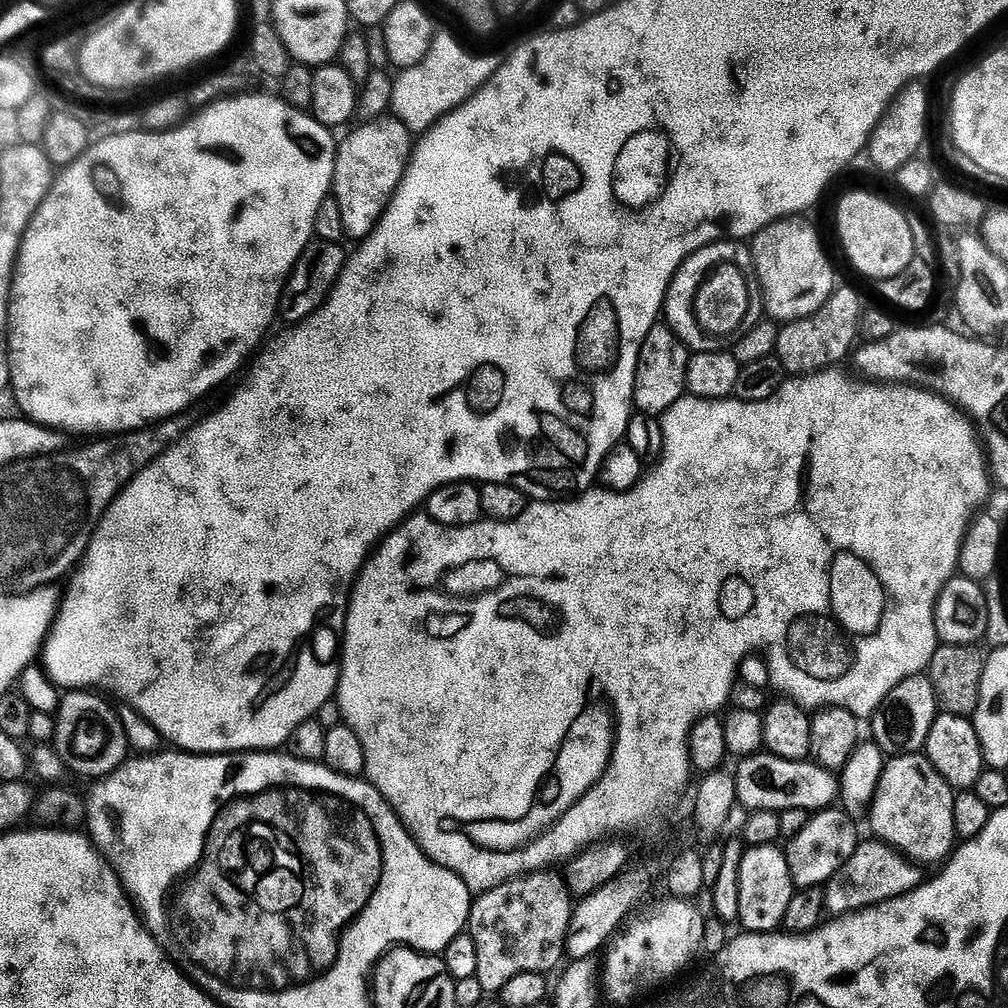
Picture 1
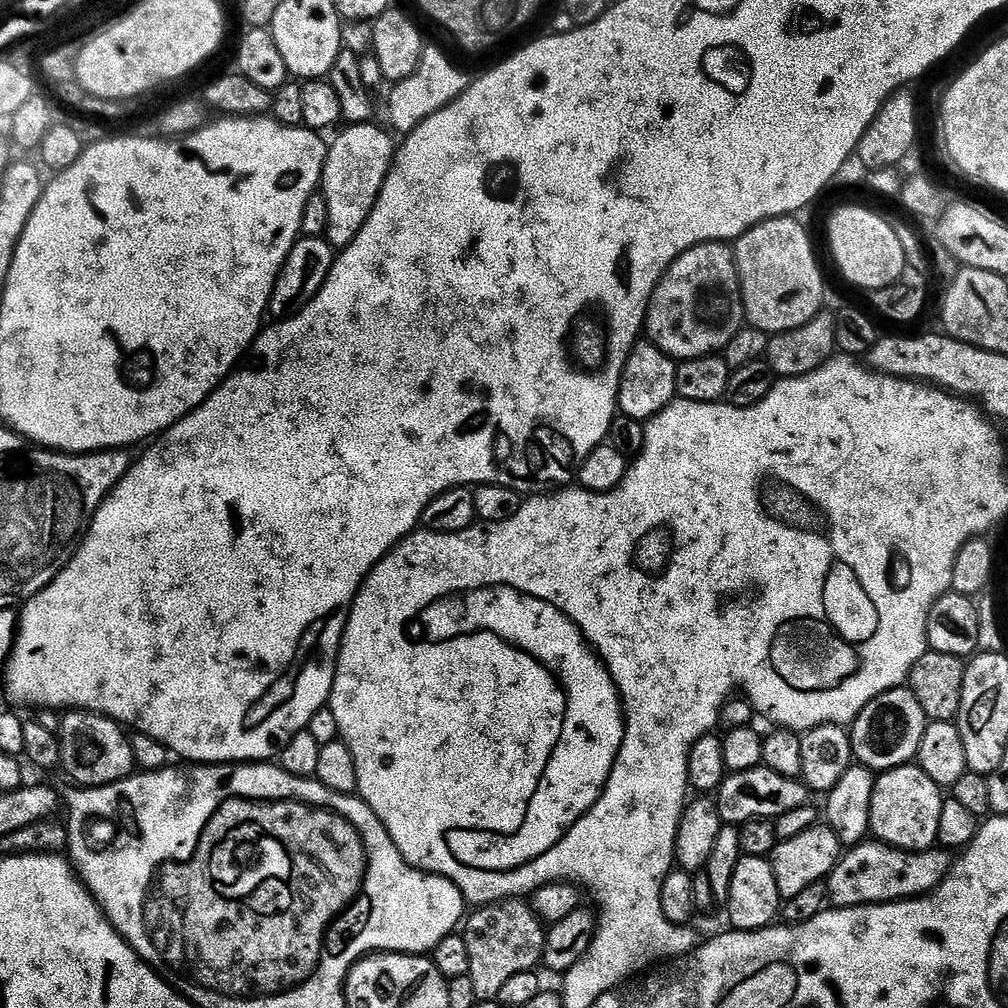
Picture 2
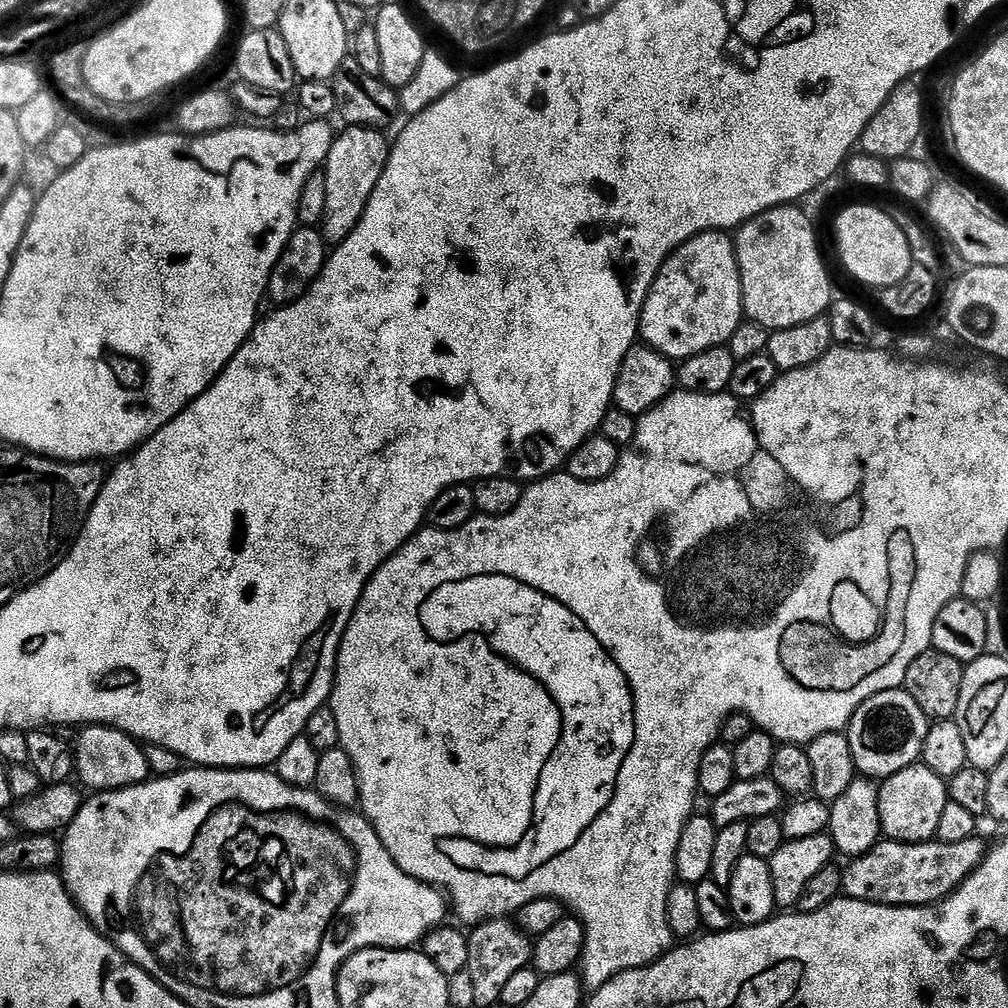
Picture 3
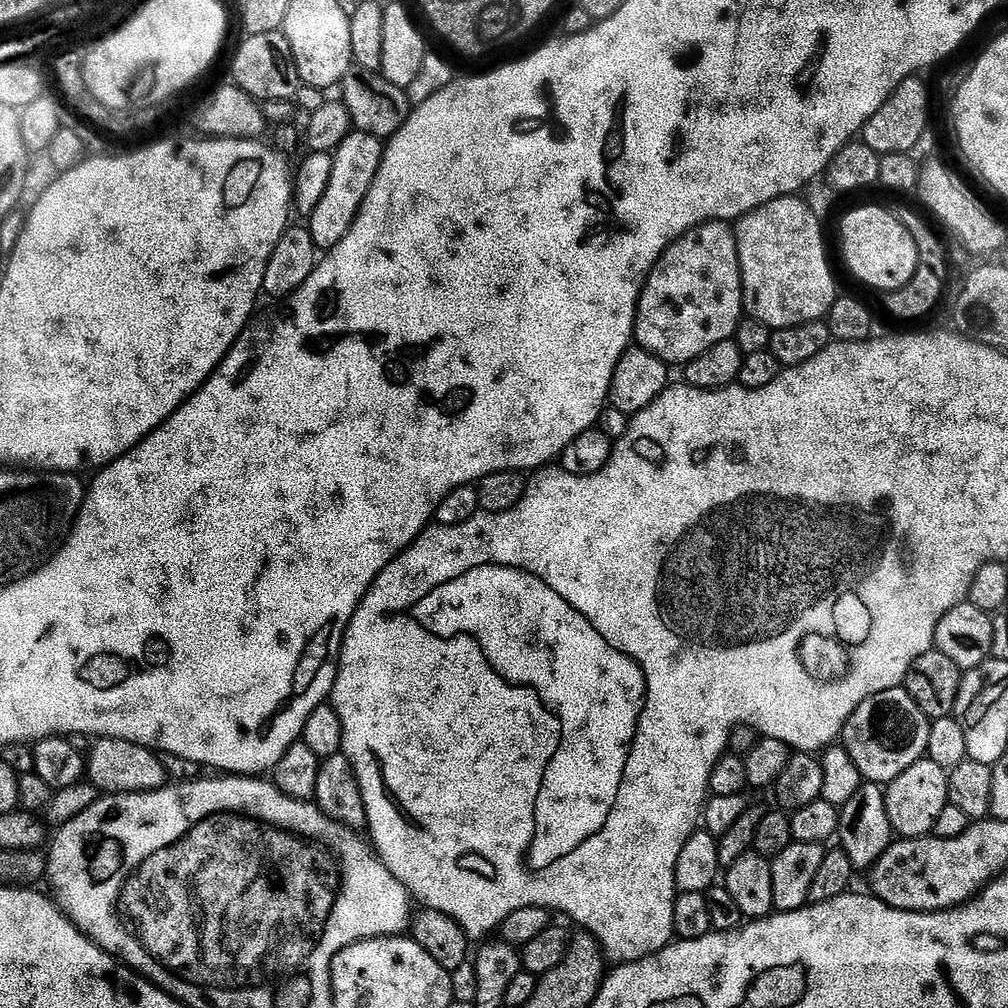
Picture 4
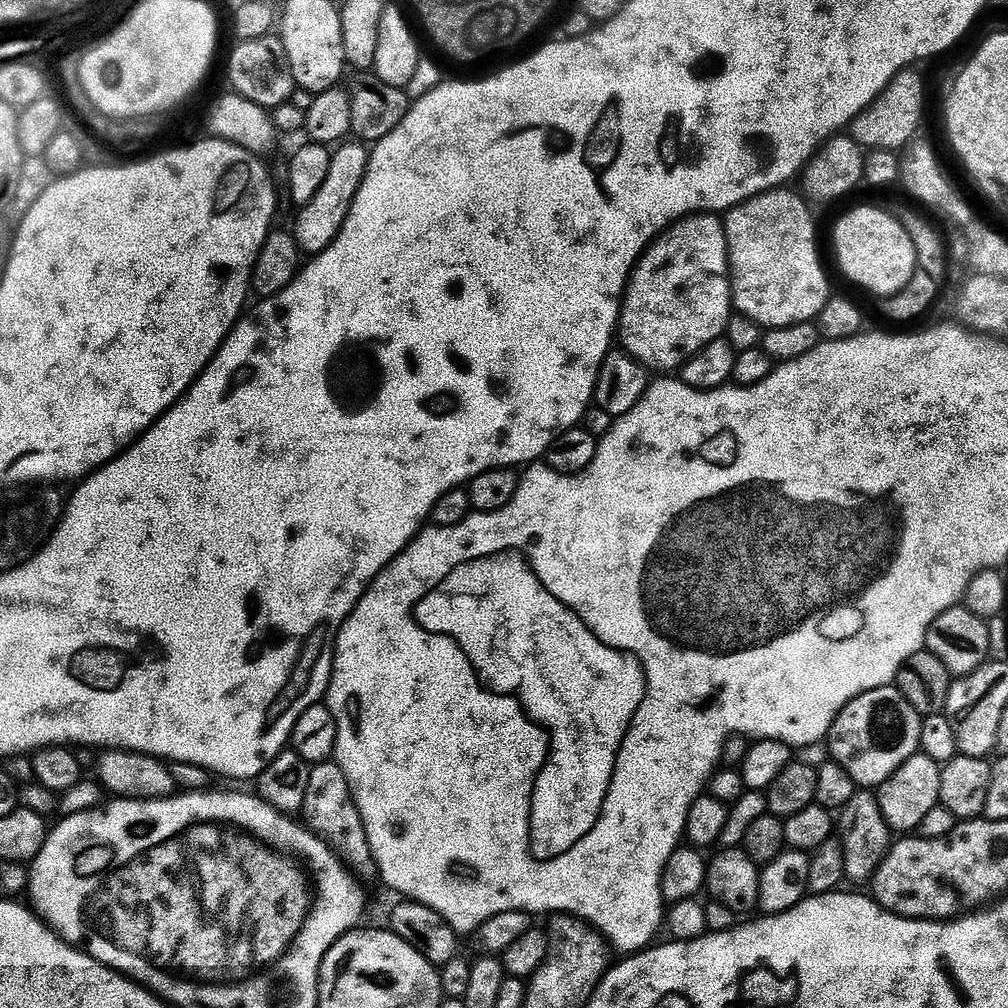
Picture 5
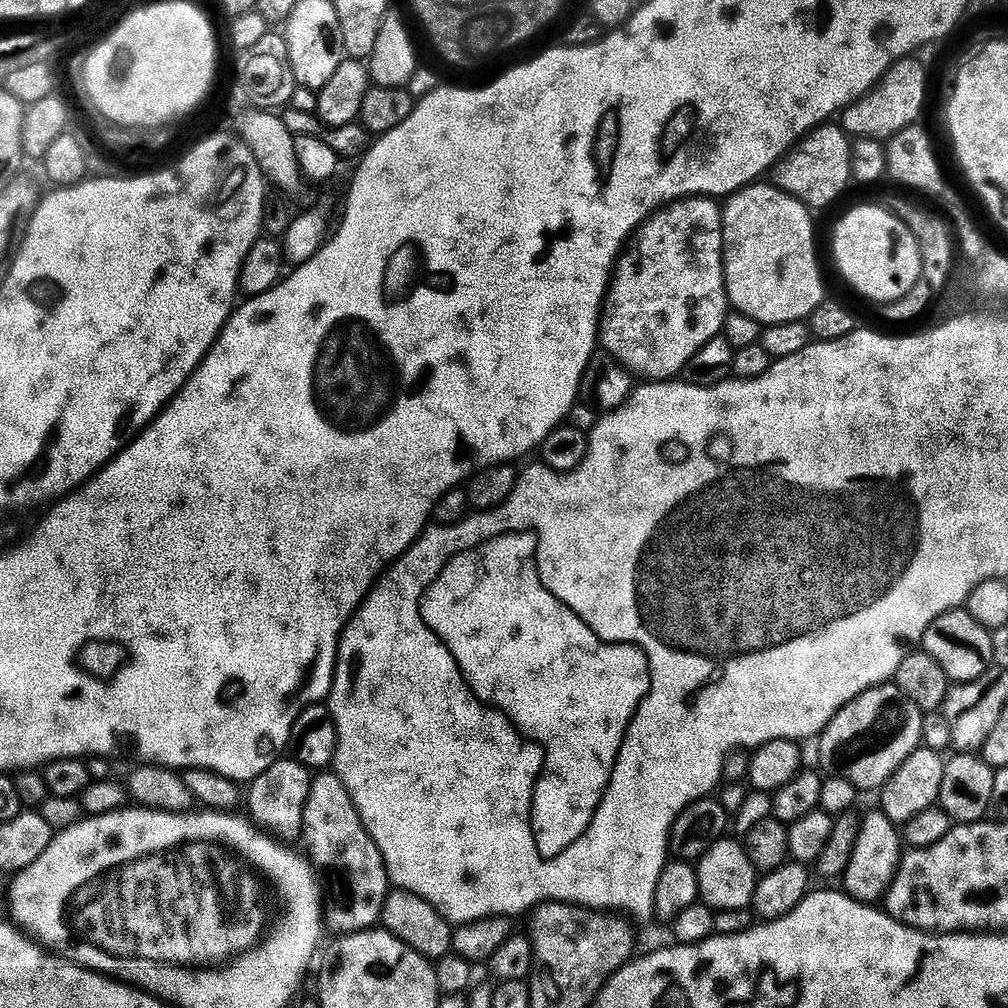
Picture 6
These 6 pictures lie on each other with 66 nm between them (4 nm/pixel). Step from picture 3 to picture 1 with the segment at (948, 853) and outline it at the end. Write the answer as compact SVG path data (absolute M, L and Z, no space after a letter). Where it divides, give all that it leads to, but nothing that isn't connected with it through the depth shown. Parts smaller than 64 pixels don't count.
M875 838L865 839L854 850L848 861L832 875L824 888L824 907L833 917L846 916L850 912L859 912L871 904L881 904L887 900L896 900L915 890L922 882L921 865L907 856Z

